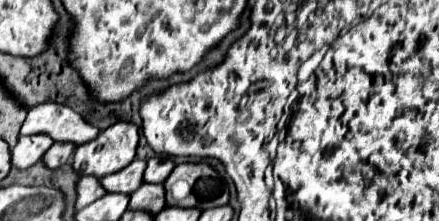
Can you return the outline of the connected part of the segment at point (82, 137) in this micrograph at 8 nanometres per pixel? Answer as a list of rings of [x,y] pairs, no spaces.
[[[40,103],[40,107],[28,109],[28,117],[22,123],[20,135],[48,135],[52,141],[84,145],[98,135],[98,129],[84,123],[76,111],[58,103]]]

